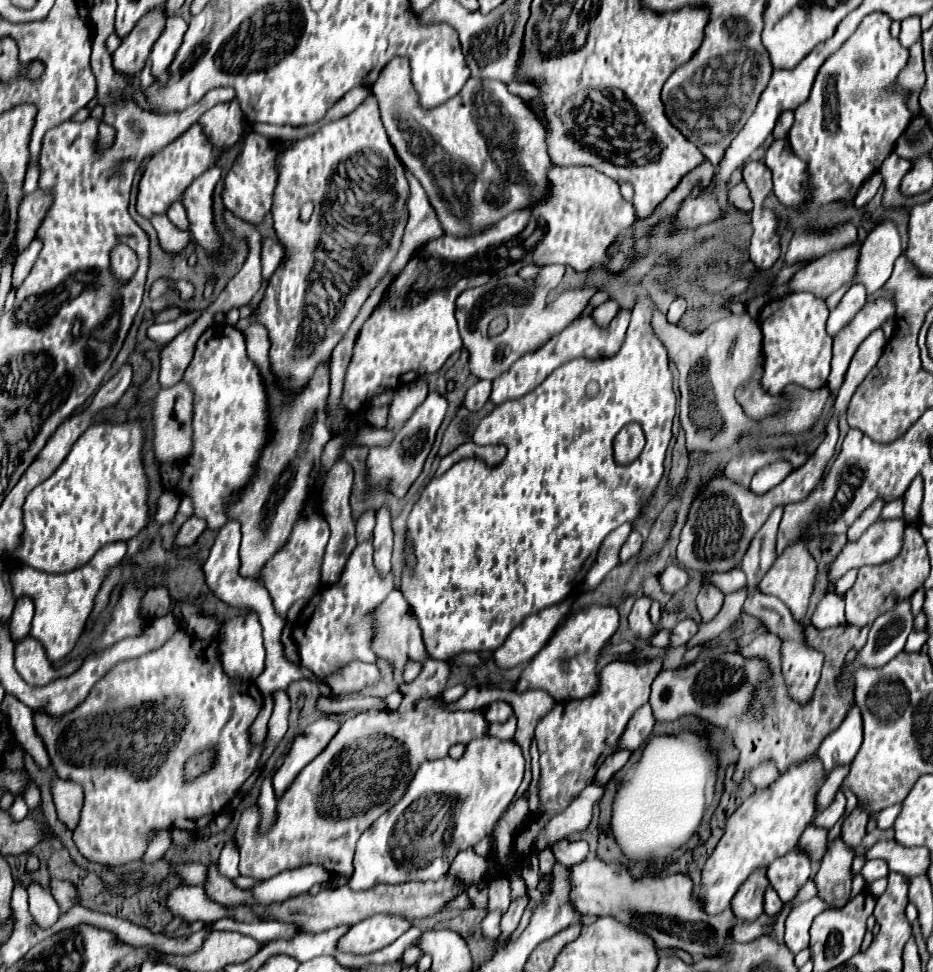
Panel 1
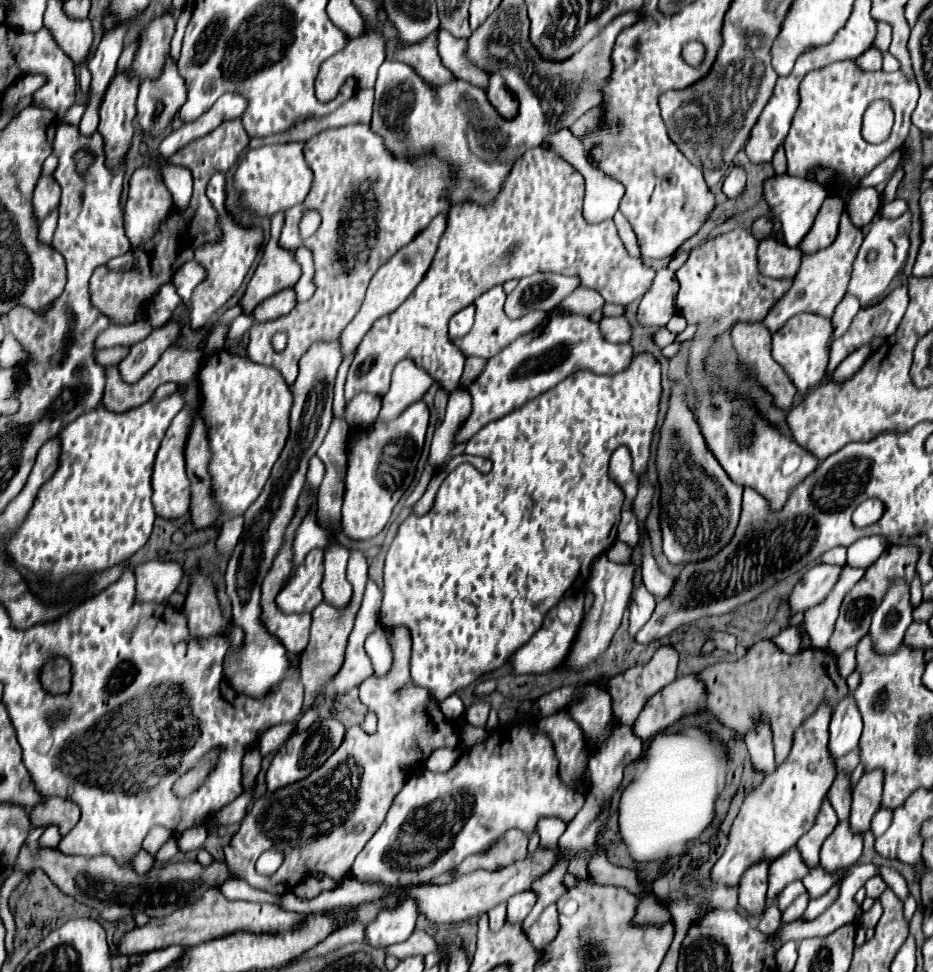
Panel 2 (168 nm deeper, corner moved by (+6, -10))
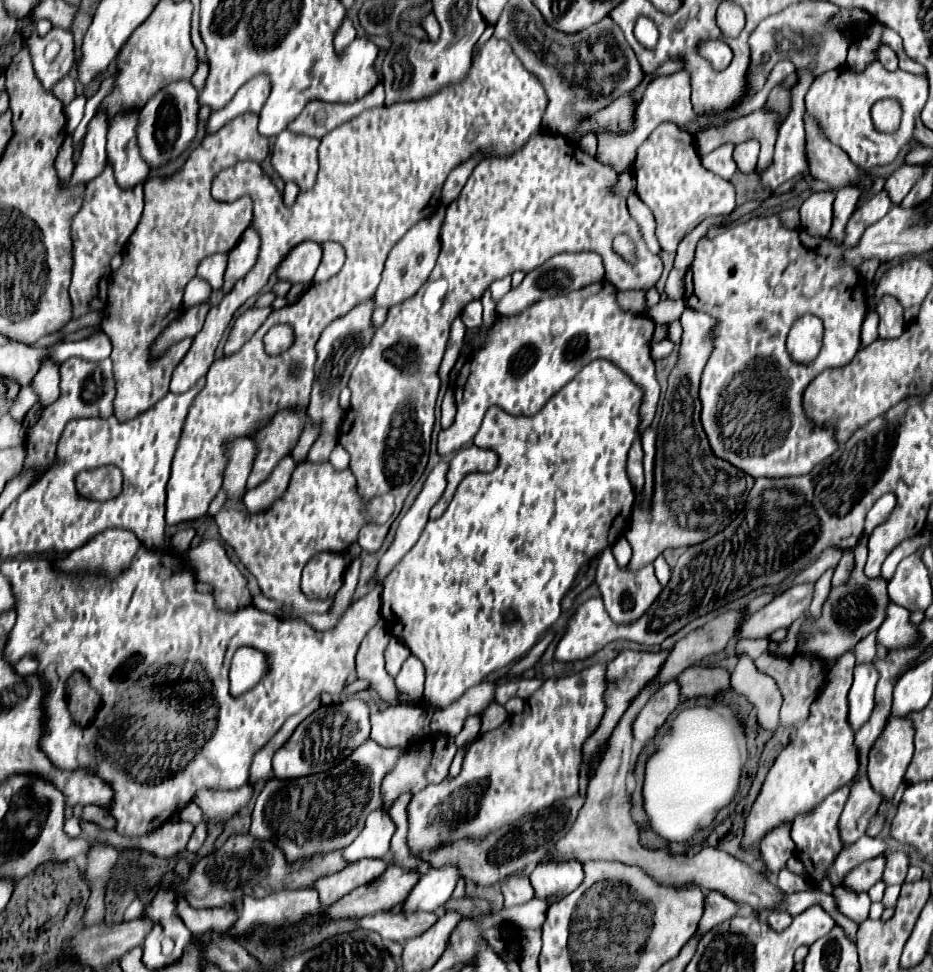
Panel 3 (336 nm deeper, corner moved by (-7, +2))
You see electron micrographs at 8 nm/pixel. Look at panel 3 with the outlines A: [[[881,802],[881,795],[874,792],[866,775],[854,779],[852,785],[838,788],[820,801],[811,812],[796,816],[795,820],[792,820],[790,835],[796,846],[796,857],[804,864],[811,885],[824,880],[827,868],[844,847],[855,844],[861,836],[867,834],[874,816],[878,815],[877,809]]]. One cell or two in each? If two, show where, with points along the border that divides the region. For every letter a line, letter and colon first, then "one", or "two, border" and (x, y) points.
A: two, border (850, 785), (848, 797), (837, 822), (839, 839), (843, 847)

